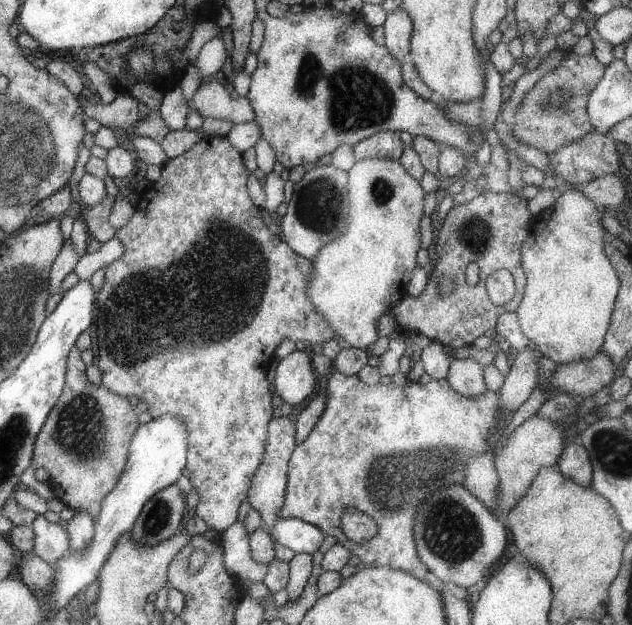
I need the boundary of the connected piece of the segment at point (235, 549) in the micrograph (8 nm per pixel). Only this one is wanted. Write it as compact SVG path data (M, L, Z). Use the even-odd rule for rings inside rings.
M235 520L228 528L215 536L223 548L223 563L228 574L236 580L260 583L268 564L256 562L250 556L249 535L243 520Z

